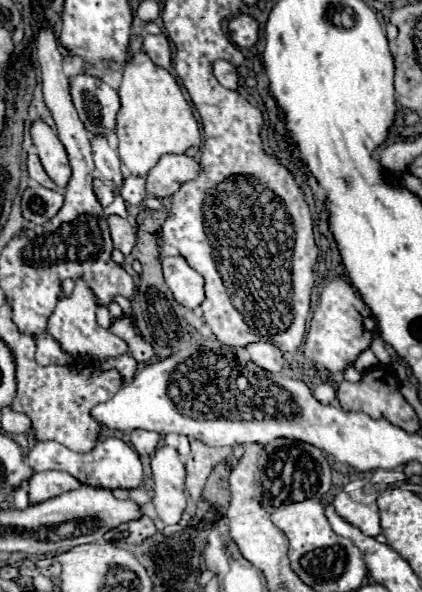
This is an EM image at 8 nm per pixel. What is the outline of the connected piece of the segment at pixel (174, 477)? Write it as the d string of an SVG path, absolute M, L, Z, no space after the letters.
M162 445L152 457L152 477L154 477L154 507L164 525L176 525L186 509L184 495L184 463L174 447Z

